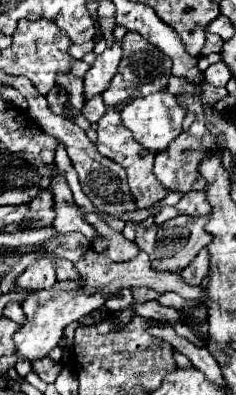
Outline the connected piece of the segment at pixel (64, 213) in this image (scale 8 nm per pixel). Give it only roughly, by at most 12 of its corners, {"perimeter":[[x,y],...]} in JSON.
{"perimeter":[[68,182],[54,184],[52,228],[80,232],[92,242],[96,232],[80,212]]}

